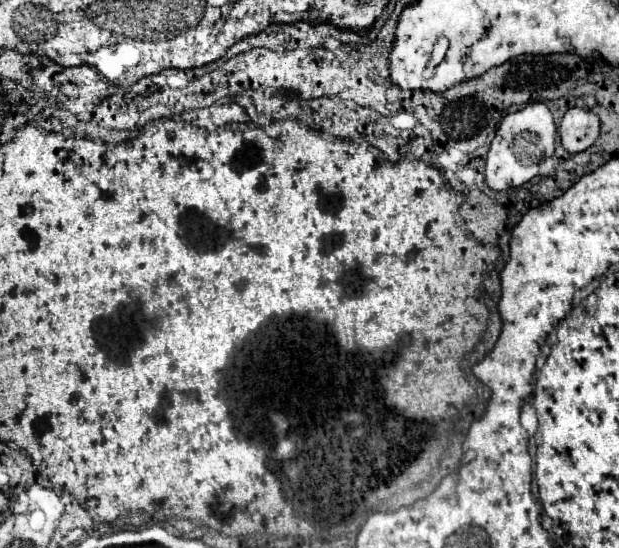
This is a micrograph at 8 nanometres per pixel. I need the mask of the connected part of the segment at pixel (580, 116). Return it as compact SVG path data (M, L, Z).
M573 107L561 119L559 135L569 153L581 153L599 137L599 119L589 109Z

